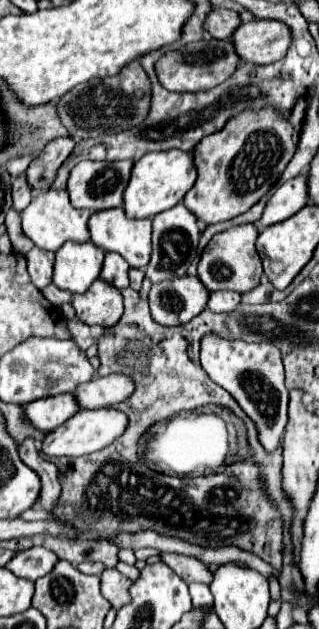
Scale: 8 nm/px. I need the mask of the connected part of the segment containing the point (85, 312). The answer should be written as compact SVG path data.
M96 279L88 293L78 293L72 297L72 307L76 317L86 325L112 327L122 317L122 295L118 289L112 289L102 279Z

